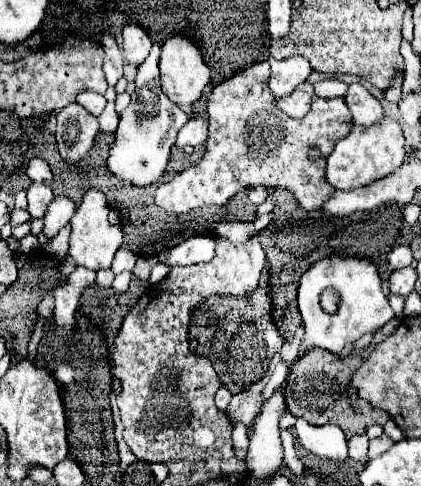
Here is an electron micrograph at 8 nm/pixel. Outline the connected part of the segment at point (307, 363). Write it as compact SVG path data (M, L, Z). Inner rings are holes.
M311 348L303 358L299 358L293 366L291 366L291 372L289 372L289 378L287 378L287 386L285 386L285 402L287 402L287 408L293 416L301 416L305 418L309 424L315 424L315 426L323 426L323 424L337 424L347 438L355 436L355 434L365 434L365 426L369 424L385 424L389 420L389 414L379 410L379 408L373 408L369 402L361 400L357 396L355 390L351 390L351 376L353 372L357 372L357 368L363 364L363 354L367 354L367 350L359 354L351 354L351 356L337 356L333 352L325 352L321 348Z

